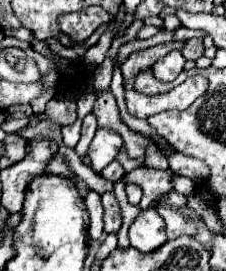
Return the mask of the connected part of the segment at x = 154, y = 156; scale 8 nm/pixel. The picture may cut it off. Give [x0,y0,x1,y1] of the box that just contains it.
[145,149,167,169]

